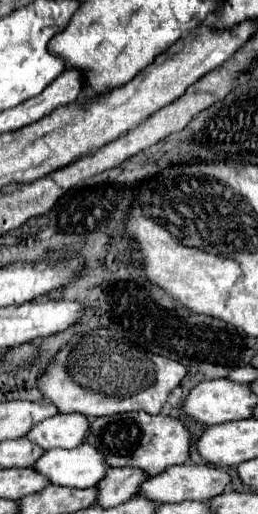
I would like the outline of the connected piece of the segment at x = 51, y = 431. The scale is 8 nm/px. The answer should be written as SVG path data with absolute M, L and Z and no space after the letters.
M58 413L38 423L38 427L34 427L34 431L30 431L28 437L30 441L40 443L42 449L54 449L54 447L74 449L86 439L88 429L90 429L90 419L86 415Z

